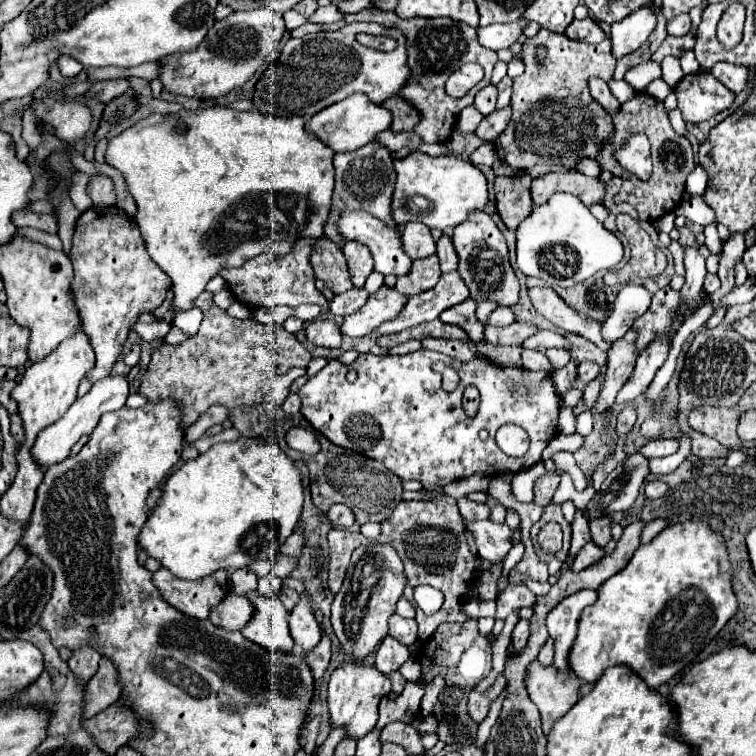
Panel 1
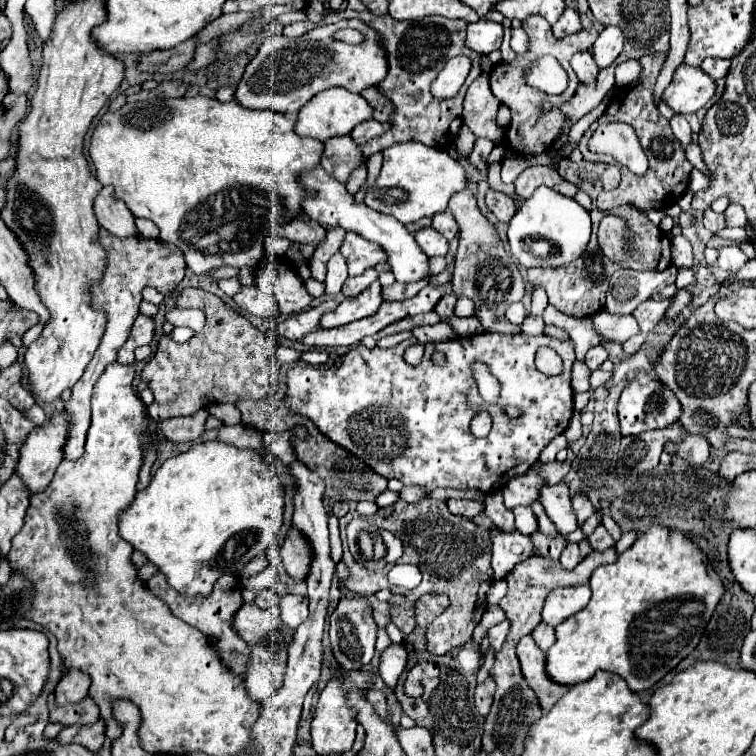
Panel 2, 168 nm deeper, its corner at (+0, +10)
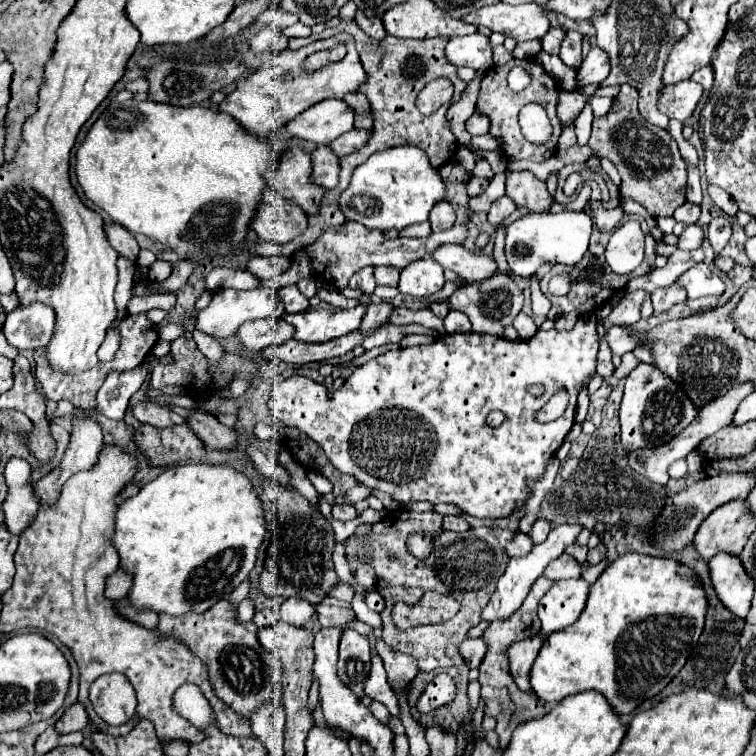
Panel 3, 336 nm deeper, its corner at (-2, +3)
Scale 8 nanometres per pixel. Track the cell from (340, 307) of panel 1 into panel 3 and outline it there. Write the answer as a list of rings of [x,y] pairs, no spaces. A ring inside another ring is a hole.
[[[362,268],[360,272],[356,272],[348,284],[350,288],[358,288],[362,290],[366,296],[370,296],[376,288],[376,282],[374,282],[374,268]]]

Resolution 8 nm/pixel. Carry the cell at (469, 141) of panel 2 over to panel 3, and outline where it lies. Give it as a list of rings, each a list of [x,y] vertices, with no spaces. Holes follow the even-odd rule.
[[[494,272],[492,276],[480,280],[480,282],[466,282],[462,284],[450,298],[450,308],[460,310],[468,314],[472,322],[472,330],[480,334],[494,334],[494,336],[504,336],[506,326],[512,324],[512,320],[520,314],[522,304],[524,304],[524,294],[514,282],[512,276],[504,272]]]

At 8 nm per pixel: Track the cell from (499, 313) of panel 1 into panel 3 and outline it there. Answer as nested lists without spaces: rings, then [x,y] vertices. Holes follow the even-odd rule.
[[[520,312],[518,316],[516,316],[516,320],[514,320],[514,324],[512,324],[516,330],[518,330],[518,334],[520,334],[520,338],[532,338],[534,334],[536,334],[536,324],[534,324],[534,320],[530,318],[530,316],[526,316],[524,312]]]

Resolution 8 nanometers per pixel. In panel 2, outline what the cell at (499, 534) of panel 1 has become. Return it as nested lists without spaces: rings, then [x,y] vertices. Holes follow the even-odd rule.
[[[492,527],[492,543],[494,543],[492,545],[494,581],[506,579],[518,563],[536,555],[532,539],[528,535],[518,533],[518,531],[502,533],[496,527]]]

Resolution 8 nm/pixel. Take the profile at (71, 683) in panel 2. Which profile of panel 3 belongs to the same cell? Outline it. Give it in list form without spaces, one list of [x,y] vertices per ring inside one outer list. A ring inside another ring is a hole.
[[[76,702],[70,708],[66,708],[62,718],[56,722],[56,728],[60,734],[68,734],[68,732],[82,730],[86,724],[88,724],[88,714],[84,710],[84,704]]]

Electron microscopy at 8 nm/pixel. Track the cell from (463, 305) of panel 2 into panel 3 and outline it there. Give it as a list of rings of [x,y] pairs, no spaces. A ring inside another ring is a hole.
[[[450,310],[450,314],[444,318],[444,326],[446,326],[448,334],[470,332],[472,330],[468,316],[464,316],[464,312],[460,312],[460,310]]]

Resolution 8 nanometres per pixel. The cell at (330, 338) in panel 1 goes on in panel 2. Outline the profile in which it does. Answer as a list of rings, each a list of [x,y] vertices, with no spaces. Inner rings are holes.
[[[325,301],[315,308],[309,308],[297,314],[290,315],[286,320],[277,323],[273,332],[284,339],[297,340],[307,333],[321,330],[318,323],[326,311],[333,311],[338,306],[338,301]]]

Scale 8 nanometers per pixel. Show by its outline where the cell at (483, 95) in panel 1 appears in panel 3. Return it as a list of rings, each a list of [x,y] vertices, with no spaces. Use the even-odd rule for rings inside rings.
[[[474,112],[474,114],[466,120],[466,130],[470,132],[470,136],[488,134],[488,130],[490,130],[490,120],[488,120],[488,116],[482,114],[482,112]]]

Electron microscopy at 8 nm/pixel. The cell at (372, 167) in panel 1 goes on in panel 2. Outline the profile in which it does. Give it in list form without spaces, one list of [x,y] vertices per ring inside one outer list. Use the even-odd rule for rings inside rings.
[[[346,135],[346,137],[330,137],[330,141],[324,141],[324,153],[320,159],[320,165],[326,169],[328,175],[334,179],[346,183],[352,169],[360,165],[360,149],[358,145]]]

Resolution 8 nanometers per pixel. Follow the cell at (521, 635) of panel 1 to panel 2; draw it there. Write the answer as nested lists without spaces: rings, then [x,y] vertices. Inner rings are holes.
[[[502,621],[502,623],[498,623],[498,625],[494,625],[490,631],[488,631],[488,639],[490,639],[490,647],[496,651],[498,647],[502,647],[502,643],[504,643],[504,639],[506,639],[506,633],[508,633],[508,629],[510,629],[510,625],[508,625],[508,621]]]

